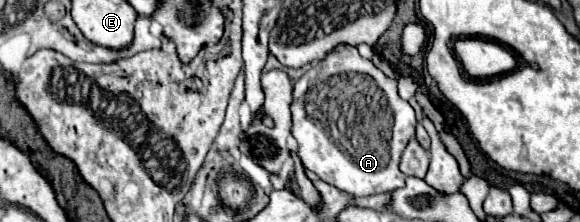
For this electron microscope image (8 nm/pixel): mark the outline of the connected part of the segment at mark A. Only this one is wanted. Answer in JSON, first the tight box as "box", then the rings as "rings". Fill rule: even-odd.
{"box":[292,48,414,196],"rings":[[[336,48],[336,52],[330,52],[324,60],[316,62],[312,70],[294,82],[292,136],[298,142],[298,156],[304,168],[312,170],[320,180],[350,196],[394,192],[404,186],[406,176],[400,172],[398,164],[408,140],[414,134],[414,128],[414,110],[398,96],[396,80],[388,78],[370,60],[362,58],[356,48]]]}

